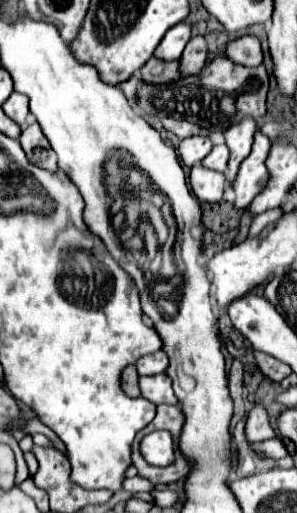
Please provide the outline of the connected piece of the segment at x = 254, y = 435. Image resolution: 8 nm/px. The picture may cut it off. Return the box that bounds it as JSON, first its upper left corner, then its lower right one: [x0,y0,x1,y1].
[245,403,277,443]

